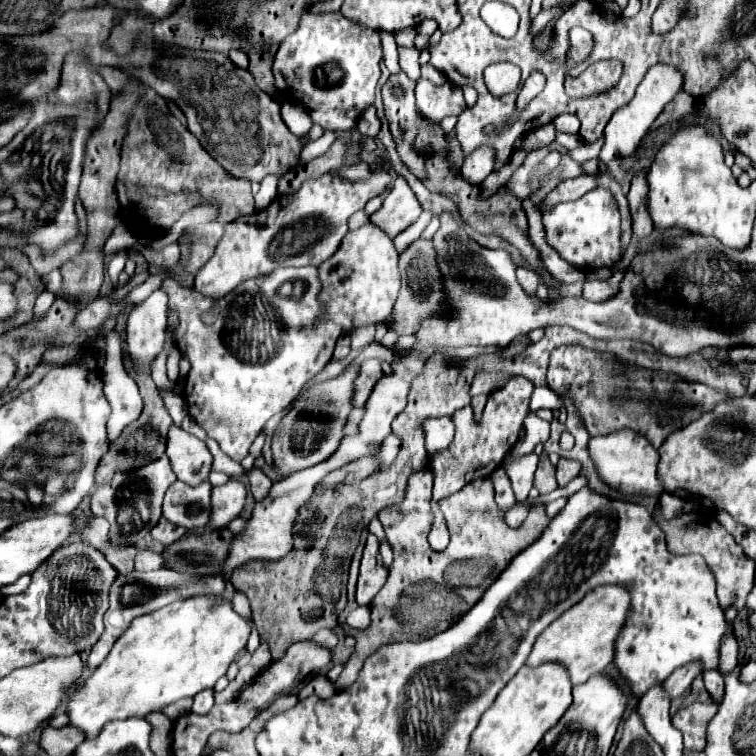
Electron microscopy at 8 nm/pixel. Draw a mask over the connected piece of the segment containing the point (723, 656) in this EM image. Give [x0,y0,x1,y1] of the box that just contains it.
[718,630,738,676]

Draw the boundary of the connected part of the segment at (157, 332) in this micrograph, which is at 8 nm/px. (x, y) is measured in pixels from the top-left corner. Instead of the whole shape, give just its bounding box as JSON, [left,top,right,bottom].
[127,291,167,365]

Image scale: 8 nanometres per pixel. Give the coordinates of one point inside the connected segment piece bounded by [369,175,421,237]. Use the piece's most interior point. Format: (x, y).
(400, 208)

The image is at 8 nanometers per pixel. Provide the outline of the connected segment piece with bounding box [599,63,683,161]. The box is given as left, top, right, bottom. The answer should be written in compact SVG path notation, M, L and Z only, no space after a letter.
M657 63L657 65L649 67L649 71L645 73L643 81L639 83L637 93L631 99L631 103L627 103L621 111L615 111L613 119L605 127L605 145L601 149L599 159L601 161L611 161L615 157L631 155L639 147L639 143L645 137L645 133L655 123L655 119L661 115L663 107L677 95L677 91L681 87L683 87L683 73L677 67L667 65L667 63Z

